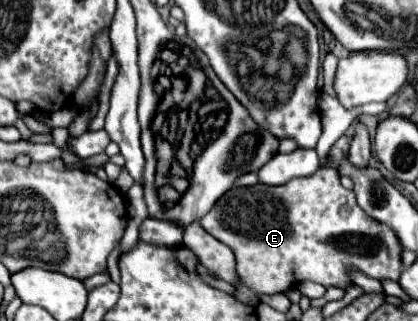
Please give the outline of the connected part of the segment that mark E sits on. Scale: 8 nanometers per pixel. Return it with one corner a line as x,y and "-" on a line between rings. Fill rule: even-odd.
317,168
315,174
293,178
281,186
267,186
261,182
247,188
233,186
199,222
211,236
233,250
237,258
237,274
241,278
241,294
245,298
255,294
289,292
307,280
323,284
325,288
337,286
345,290
353,284
349,276
351,268
357,268
375,280
399,280
401,274
401,246
395,232
363,214
355,202
355,192
341,186
335,168

